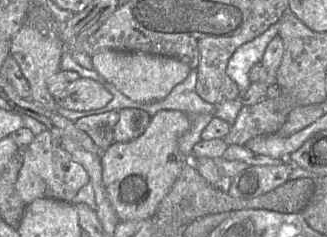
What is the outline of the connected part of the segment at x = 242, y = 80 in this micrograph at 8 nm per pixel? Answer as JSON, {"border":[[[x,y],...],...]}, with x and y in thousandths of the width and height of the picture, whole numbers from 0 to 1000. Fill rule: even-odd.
{"border":[[[847,93],[780,165],[731,194],[700,245],[691,308],[725,354],[737,397],[749,392],[771,350],[761,333],[765,287],[798,262],[820,186],[850,131],[853,97]]]}

